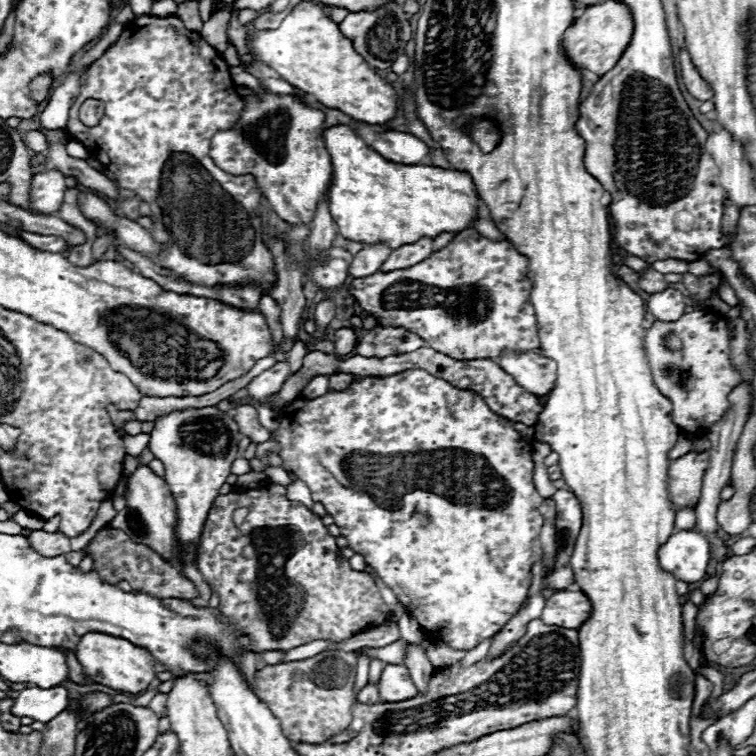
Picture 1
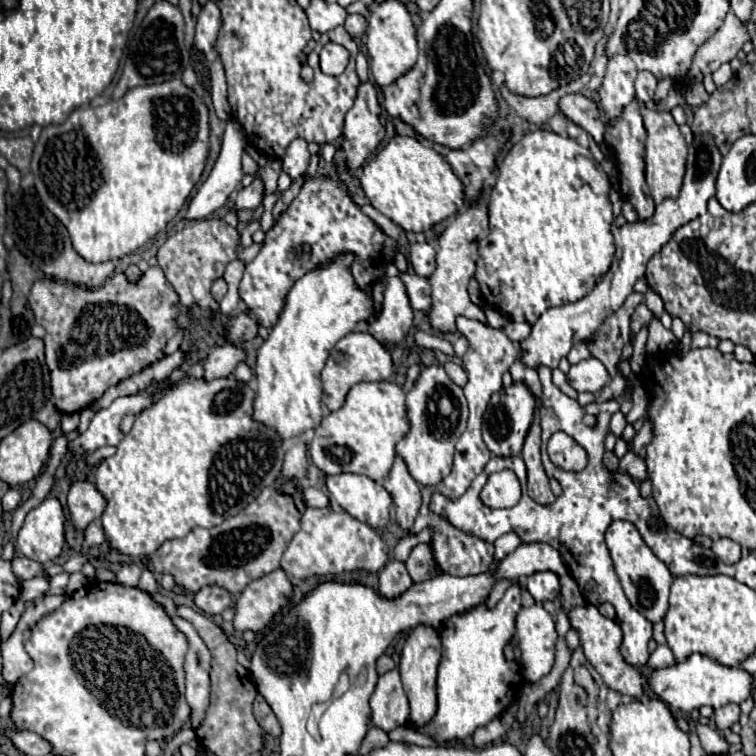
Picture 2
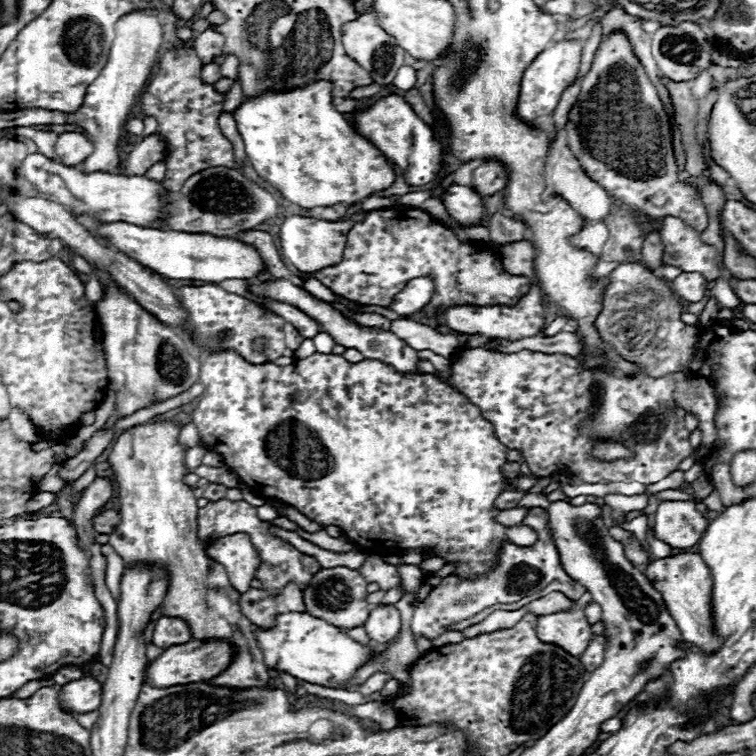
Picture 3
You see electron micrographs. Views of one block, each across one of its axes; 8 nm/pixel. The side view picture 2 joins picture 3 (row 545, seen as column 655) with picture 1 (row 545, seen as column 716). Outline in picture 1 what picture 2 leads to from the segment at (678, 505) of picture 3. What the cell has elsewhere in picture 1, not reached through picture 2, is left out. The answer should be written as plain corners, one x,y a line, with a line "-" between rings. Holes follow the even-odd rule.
694,530
674,532
658,550
662,570
670,572
676,580
694,584
704,580
710,562
706,538

